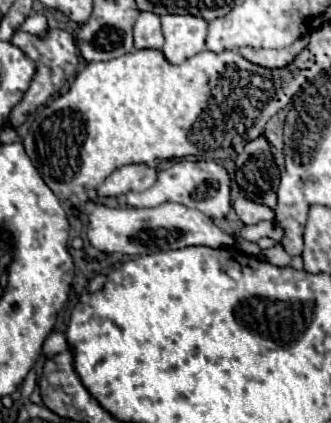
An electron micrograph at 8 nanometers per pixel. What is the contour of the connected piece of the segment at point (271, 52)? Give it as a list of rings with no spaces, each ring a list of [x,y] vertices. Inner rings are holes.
[[[300,37],[296,43],[292,43],[286,49],[252,49],[252,47],[242,47],[240,55],[244,59],[248,59],[250,63],[268,67],[268,69],[280,69],[286,67],[288,63],[292,63],[292,59],[296,59],[296,55],[306,49],[310,37]]]

